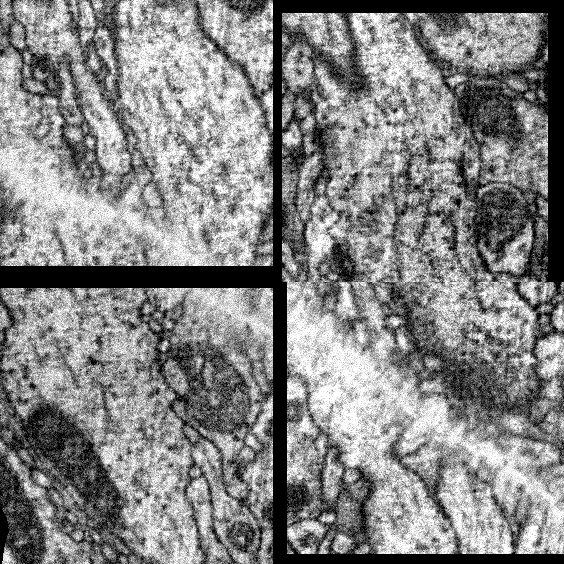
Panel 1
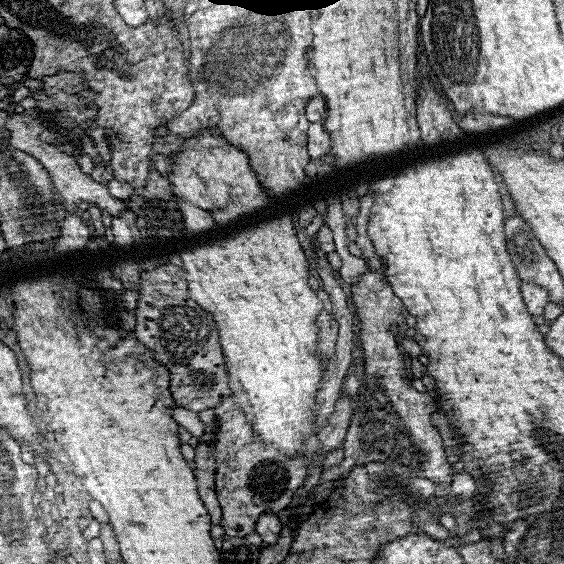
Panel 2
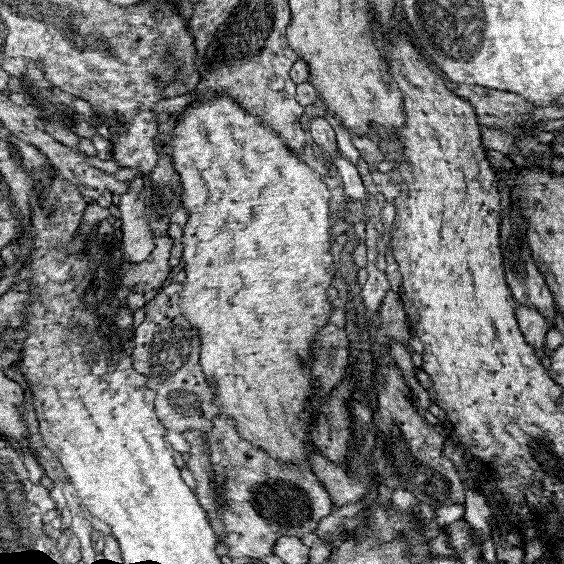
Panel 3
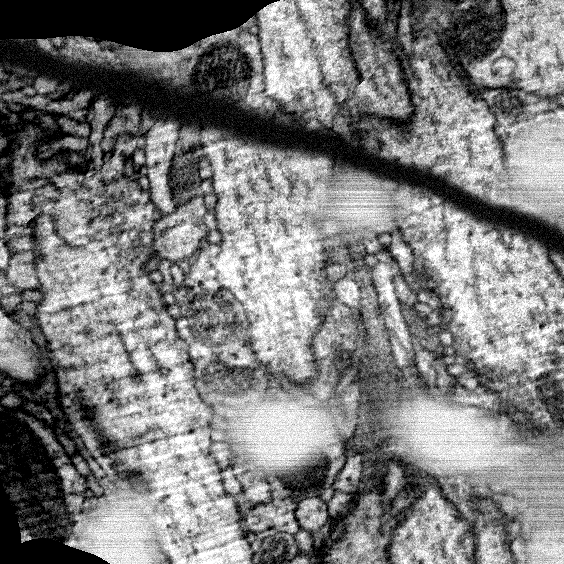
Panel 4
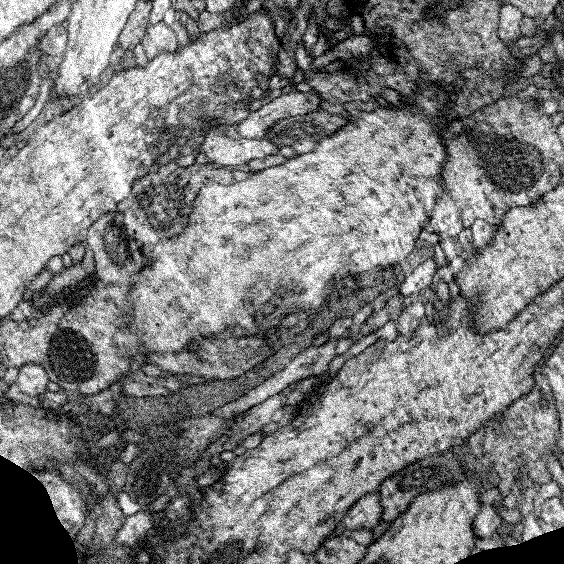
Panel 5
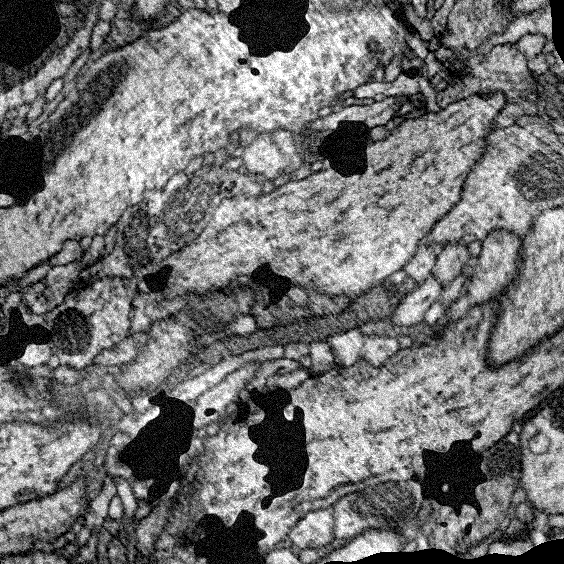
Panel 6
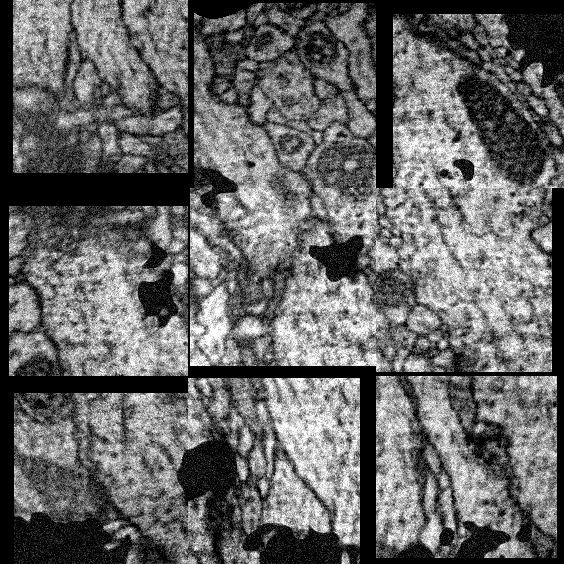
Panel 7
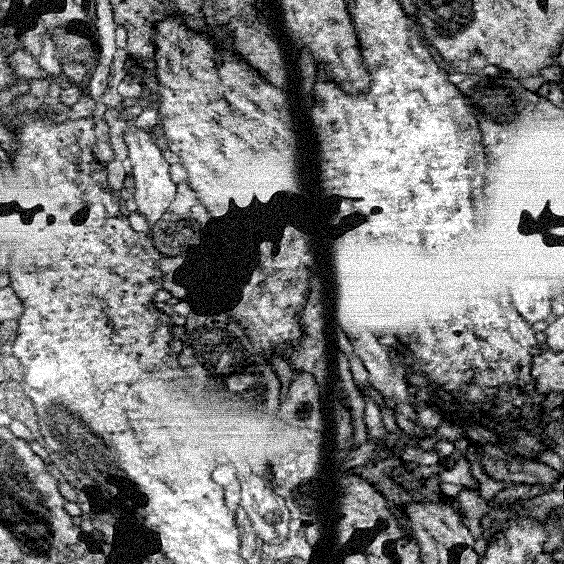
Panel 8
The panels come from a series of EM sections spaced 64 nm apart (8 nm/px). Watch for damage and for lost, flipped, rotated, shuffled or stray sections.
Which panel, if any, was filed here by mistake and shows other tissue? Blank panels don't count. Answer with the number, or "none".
none

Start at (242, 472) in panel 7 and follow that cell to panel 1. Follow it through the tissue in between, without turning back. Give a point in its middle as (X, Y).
(302, 107)

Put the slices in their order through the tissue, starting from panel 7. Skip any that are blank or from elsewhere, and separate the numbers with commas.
7, 1, 8, 6, 4, 5, 3, 2

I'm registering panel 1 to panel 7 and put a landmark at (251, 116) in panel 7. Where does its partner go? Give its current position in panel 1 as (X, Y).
(326, 452)

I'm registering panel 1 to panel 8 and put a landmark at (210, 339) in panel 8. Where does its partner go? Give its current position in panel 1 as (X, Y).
(191, 353)

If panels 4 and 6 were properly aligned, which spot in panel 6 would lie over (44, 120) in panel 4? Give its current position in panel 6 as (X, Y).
(396, 37)

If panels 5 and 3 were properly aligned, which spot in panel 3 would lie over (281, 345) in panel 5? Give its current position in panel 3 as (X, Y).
(344, 308)

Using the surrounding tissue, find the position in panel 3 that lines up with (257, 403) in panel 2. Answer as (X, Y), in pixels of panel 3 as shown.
(246, 424)

